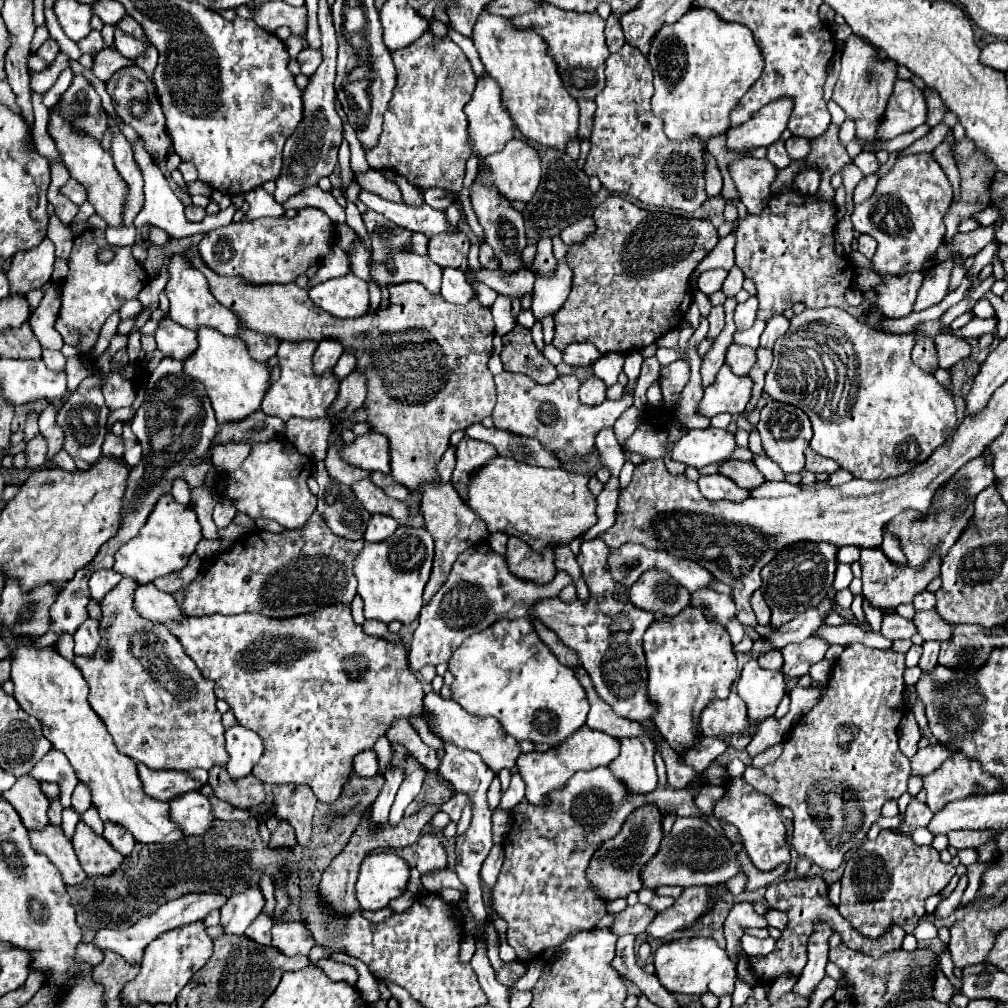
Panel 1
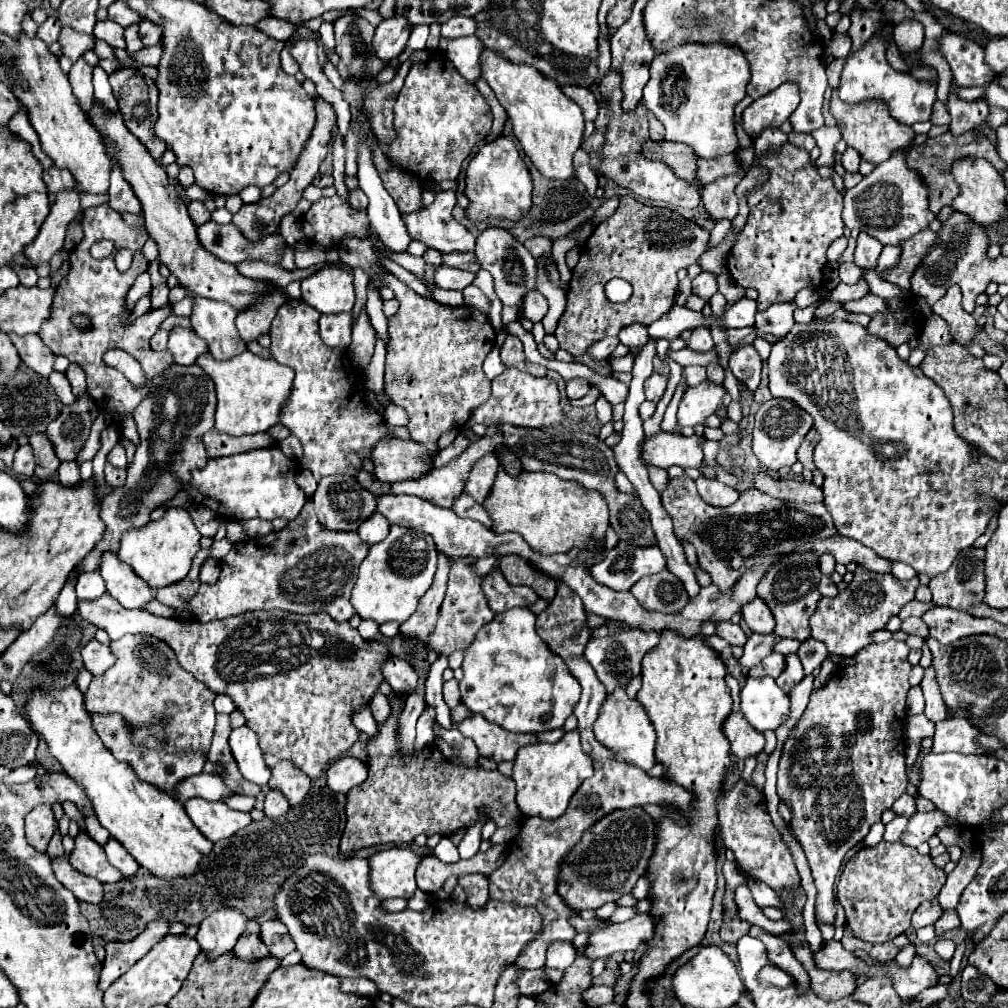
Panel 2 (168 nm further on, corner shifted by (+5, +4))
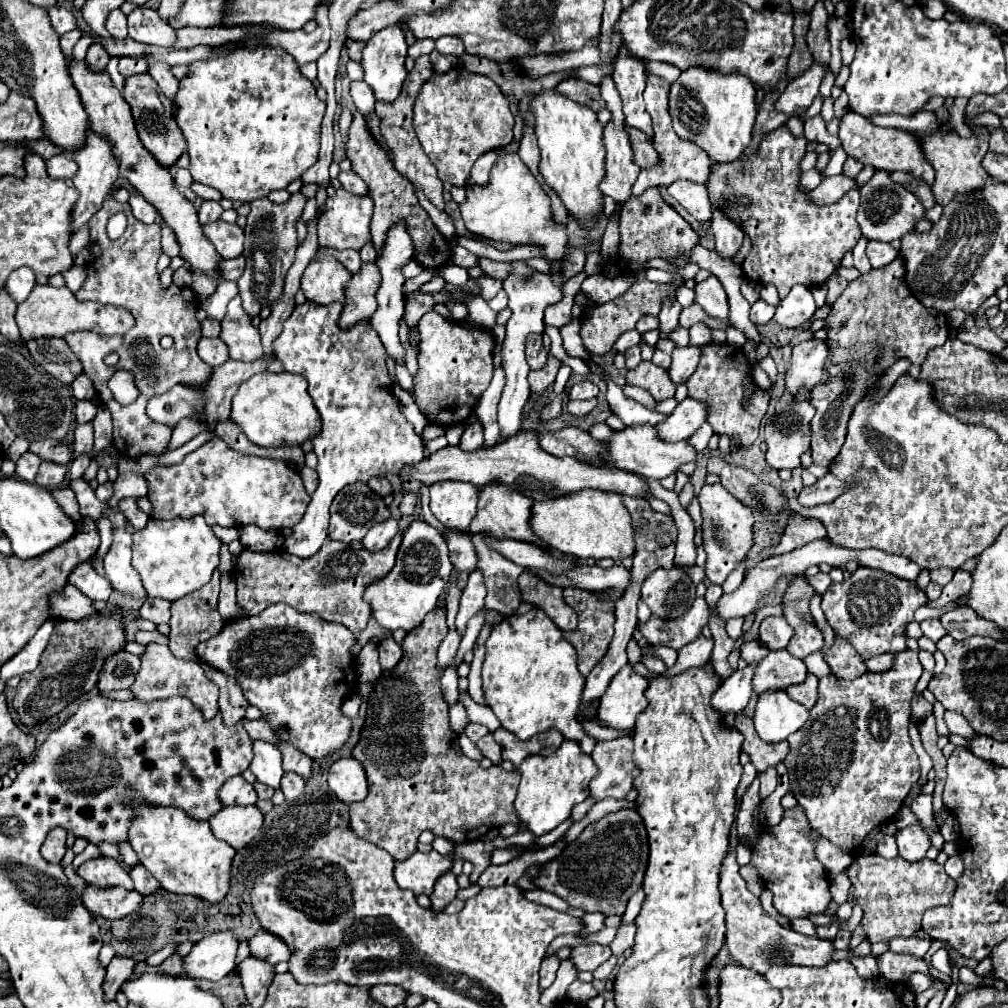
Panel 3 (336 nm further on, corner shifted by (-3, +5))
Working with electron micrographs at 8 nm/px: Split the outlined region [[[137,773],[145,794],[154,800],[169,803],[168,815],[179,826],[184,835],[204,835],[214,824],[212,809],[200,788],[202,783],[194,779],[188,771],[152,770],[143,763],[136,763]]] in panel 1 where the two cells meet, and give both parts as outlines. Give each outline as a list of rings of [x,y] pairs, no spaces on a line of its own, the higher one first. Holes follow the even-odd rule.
[[[136,763],[136,768],[145,794],[154,800],[168,802],[177,795],[200,791],[202,786],[188,771],[152,770],[143,763]]]
[[[189,791],[168,800],[169,819],[179,826],[184,835],[204,835],[214,824],[212,809],[200,791]]]

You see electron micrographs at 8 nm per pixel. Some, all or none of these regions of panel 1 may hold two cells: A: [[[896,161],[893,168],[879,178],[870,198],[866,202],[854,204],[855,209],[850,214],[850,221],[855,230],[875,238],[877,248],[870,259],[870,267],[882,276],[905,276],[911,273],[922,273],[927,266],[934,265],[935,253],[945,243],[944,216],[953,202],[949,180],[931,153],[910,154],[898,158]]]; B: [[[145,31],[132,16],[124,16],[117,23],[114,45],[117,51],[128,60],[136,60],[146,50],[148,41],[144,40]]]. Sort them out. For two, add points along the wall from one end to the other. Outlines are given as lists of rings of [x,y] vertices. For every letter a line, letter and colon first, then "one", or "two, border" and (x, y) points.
A: one
B: two, border (116, 28), (119, 27), (127, 34), (143, 39)

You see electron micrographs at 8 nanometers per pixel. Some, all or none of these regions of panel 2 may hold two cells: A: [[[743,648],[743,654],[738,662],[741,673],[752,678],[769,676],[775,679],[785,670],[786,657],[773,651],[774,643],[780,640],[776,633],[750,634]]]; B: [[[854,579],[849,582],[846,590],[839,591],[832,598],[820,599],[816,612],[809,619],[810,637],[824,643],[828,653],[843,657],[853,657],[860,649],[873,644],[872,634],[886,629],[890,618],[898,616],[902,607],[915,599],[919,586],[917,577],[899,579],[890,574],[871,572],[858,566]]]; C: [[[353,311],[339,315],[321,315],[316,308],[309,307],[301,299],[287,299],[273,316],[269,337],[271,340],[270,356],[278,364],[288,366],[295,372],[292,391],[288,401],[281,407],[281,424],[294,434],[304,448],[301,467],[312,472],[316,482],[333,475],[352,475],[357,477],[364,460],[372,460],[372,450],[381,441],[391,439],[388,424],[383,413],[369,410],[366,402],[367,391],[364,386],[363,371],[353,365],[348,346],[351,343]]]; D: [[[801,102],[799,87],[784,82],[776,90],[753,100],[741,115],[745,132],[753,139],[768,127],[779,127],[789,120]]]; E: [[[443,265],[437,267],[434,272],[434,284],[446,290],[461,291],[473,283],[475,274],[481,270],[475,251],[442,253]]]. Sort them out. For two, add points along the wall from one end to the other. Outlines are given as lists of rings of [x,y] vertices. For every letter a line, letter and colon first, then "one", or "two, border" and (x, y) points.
A: two, border (773, 651), (752, 667), (747, 672), (748, 674)
B: one
C: two, border (320, 314), (318, 332), (322, 341), (330, 347), (346, 349)
D: one
E: two, border (443, 265), (466, 269), (474, 275)

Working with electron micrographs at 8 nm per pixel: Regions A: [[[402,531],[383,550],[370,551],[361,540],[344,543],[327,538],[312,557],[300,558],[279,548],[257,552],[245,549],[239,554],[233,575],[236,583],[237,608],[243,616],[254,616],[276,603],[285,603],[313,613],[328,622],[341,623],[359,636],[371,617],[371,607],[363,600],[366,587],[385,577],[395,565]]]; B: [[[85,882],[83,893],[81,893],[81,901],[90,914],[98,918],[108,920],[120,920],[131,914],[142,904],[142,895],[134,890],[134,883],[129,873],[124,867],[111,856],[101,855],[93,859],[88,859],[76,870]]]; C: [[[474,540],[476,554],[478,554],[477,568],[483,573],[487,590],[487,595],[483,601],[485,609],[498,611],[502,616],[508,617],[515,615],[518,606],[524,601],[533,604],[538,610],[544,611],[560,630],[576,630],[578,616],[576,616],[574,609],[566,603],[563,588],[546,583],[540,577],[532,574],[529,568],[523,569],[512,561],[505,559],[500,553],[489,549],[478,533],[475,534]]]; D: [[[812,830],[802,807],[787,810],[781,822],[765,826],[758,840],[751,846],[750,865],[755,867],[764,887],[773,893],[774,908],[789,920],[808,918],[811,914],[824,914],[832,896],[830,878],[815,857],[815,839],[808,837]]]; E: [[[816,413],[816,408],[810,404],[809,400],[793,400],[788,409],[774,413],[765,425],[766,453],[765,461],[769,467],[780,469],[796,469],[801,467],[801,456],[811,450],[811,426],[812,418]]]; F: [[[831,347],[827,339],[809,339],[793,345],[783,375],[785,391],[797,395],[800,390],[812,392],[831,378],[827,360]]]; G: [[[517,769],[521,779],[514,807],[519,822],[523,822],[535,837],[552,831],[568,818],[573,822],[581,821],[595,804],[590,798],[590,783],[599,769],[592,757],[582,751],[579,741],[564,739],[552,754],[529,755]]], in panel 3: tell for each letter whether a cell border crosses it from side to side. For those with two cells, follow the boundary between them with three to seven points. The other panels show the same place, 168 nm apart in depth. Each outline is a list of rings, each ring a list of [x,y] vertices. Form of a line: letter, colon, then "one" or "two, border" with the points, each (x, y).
A: one
B: two, border (85, 883), (101, 887), (117, 885), (133, 890)
C: two, border (524, 569), (517, 577), (517, 584), (523, 600)
D: one
E: one
F: one
G: two, border (589, 796), (572, 809), (570, 817)

